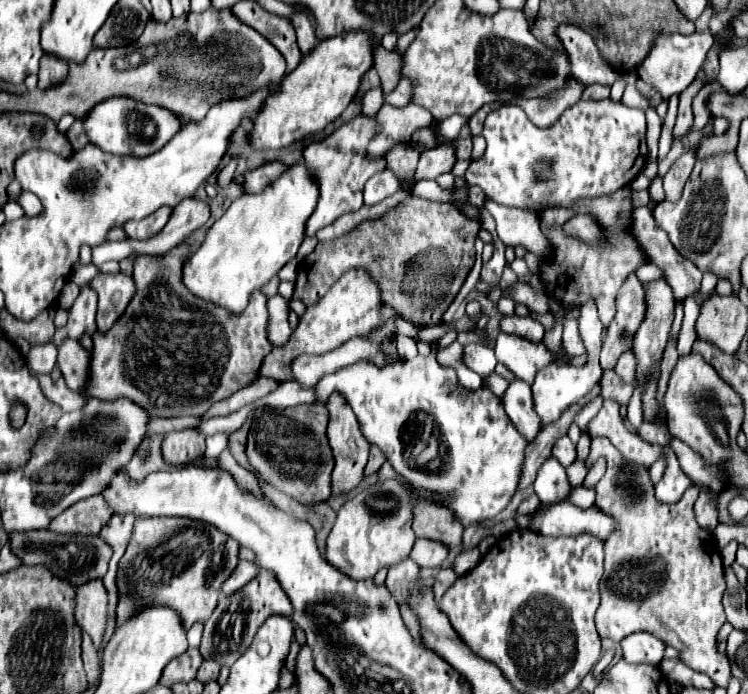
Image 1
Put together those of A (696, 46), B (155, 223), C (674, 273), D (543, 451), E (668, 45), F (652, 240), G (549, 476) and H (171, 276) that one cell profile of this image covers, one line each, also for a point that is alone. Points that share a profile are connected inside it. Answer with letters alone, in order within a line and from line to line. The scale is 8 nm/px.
A E
B
C F
D
G
H

